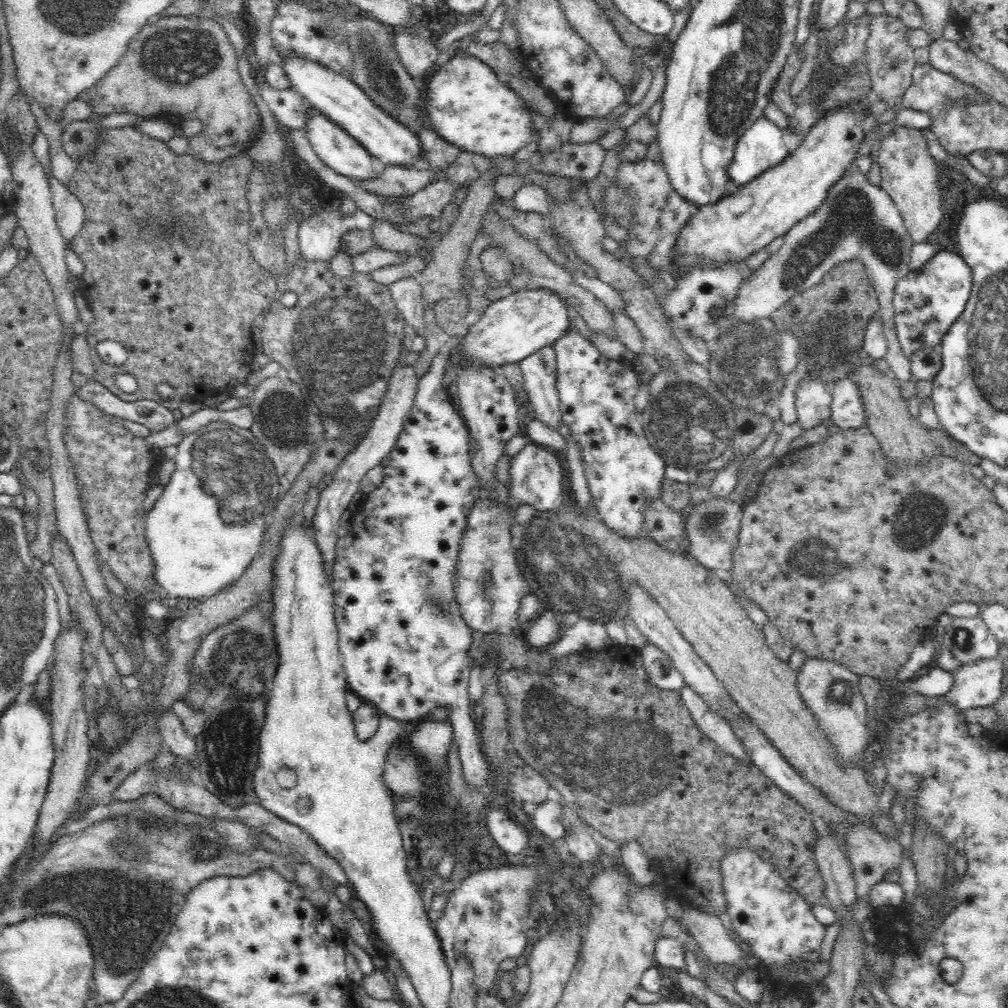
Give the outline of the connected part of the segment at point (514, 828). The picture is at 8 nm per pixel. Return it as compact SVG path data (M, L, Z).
M504 808L490 810L486 823L490 835L502 851L513 854L528 851L527 830L518 822L514 822Z

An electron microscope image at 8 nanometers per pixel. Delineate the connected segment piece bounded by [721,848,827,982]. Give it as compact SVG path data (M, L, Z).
M736 848L736 850L730 850L726 856L724 856L724 860L722 860L722 879L724 879L723 884L723 893L725 897L725 908L727 913L730 916L730 920L732 922L732 926L734 930L737 932L738 936L746 943L747 951L751 953L752 956L760 959L760 964L764 967L766 967L766 972L768 972L770 977L774 977L777 982L781 980L787 980L784 976L782 976L782 972L778 970L778 968L792 968L793 963L797 961L806 961L806 962L812 962L812 963L818 963L820 961L820 953L821 953L821 942L824 940L825 937L825 930L826 925L820 923L816 917L814 917L814 914L812 913L812 906L810 906L806 899L804 899L803 896L800 896L800 894L794 890L794 888L791 888L782 876L780 876L779 872L777 871L776 867L774 867L774 864L772 862L768 862L768 860L764 860L759 854L755 852L755 850L749 850L748 848Z

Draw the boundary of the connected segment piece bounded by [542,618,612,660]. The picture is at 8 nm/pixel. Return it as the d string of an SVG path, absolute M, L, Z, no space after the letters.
M580 618L577 623L571 627L564 628L559 638L553 641L549 646L542 649L542 653L548 654L548 659L553 657L553 660L562 658L567 654L583 650L584 647L590 649L604 649L612 644L610 636L606 633L605 625L592 620L586 620L586 618Z

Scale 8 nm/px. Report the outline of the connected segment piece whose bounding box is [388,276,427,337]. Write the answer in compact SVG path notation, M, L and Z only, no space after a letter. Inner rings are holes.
M418 276L398 279L388 286L396 308L402 313L412 332L426 337L424 310L422 308L422 284Z

